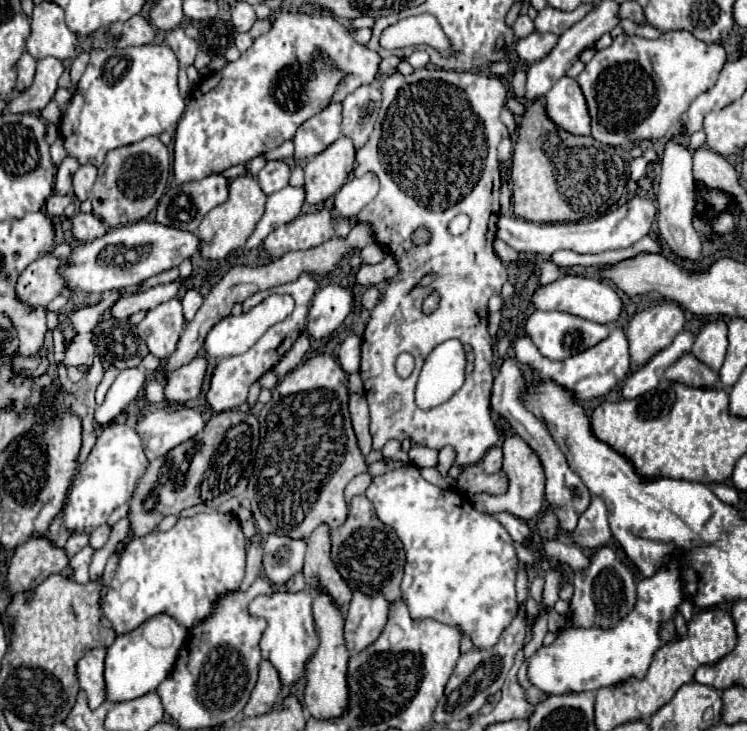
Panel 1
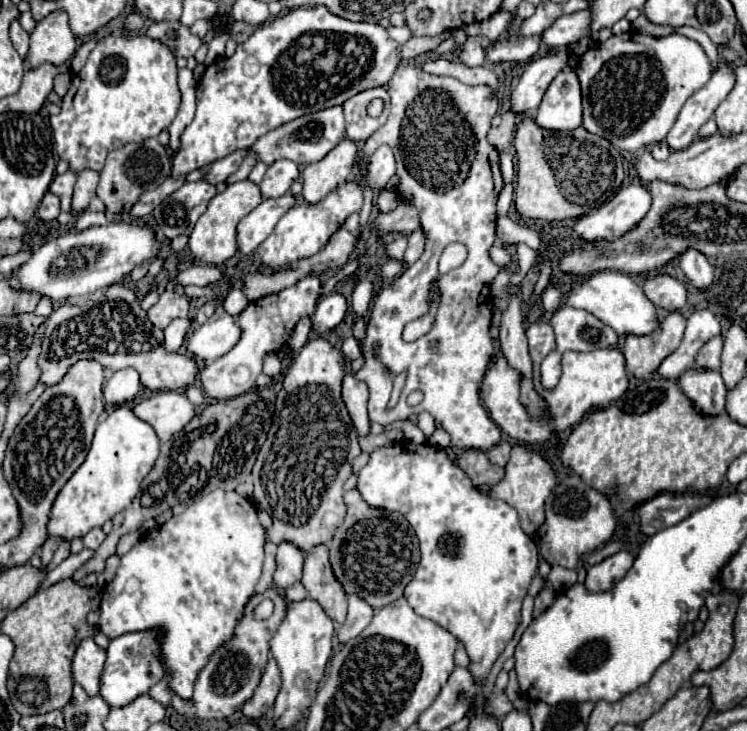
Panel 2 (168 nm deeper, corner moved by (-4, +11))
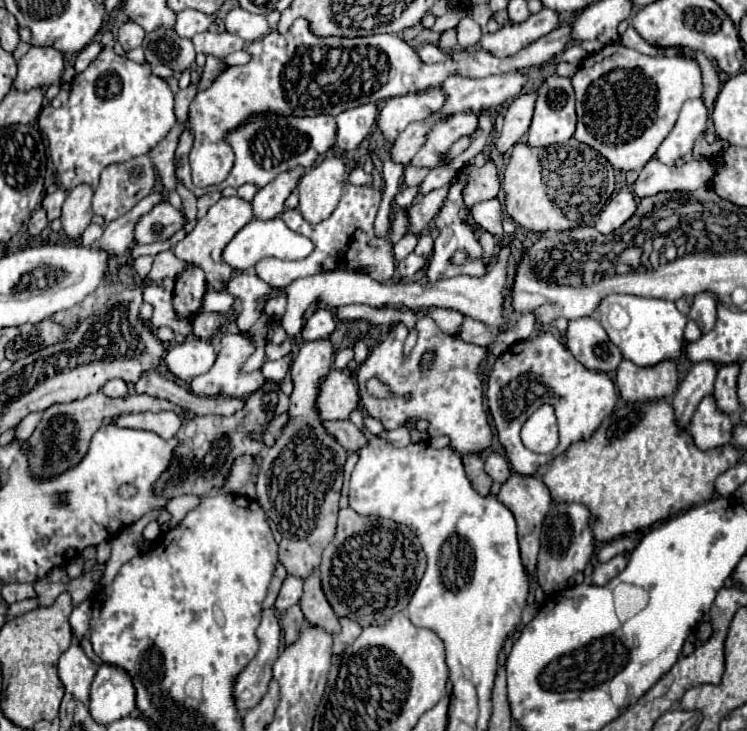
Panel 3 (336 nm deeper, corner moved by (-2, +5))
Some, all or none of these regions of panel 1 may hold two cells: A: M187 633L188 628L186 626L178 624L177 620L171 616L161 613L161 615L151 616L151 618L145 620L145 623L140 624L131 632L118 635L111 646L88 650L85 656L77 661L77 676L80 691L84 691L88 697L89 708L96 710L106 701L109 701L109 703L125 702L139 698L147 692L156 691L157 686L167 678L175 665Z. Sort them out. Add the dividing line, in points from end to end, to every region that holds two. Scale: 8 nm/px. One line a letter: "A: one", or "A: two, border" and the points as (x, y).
A: two, border (106, 647), (103, 662), (103, 679), (107, 700)

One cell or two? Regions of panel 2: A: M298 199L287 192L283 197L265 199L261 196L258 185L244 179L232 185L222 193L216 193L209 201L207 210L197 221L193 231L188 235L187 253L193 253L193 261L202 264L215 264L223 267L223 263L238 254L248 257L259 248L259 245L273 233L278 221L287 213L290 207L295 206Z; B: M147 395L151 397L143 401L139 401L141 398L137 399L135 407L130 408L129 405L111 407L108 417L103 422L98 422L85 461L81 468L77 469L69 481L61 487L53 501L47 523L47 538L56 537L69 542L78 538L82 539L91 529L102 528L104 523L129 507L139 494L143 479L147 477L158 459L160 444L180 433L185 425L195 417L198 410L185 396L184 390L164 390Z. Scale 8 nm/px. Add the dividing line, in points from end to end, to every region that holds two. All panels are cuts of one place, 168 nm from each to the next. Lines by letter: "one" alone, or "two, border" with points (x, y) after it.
A: two, border (263, 200), (236, 224), (235, 238), (238, 253)
B: two, border (132, 408), (132, 411), (152, 428), (160, 443)

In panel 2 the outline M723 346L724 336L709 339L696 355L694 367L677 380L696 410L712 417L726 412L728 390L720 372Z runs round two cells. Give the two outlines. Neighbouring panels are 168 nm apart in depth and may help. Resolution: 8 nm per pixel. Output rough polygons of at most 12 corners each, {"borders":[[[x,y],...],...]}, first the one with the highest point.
{"borders":[[[724,336],[709,339],[695,368],[720,370]],[[692,369],[678,385],[700,414],[726,412],[720,370]]]}

